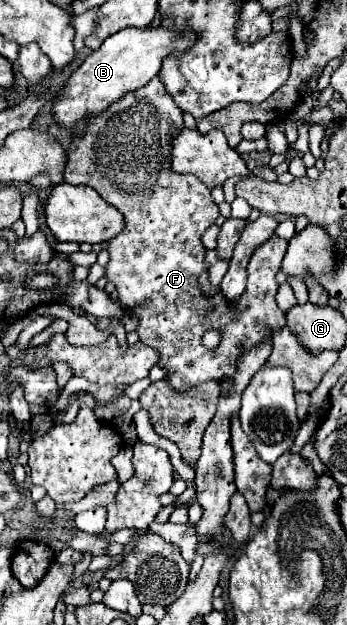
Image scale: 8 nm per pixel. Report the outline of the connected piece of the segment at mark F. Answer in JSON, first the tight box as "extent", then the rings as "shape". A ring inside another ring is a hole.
{"extent":[65,75,287,391],"shape":[[[155,75],[147,85],[127,93],[123,99],[109,105],[103,113],[87,117],[87,127],[81,133],[71,135],[69,161],[65,169],[65,181],[69,185],[89,185],[93,187],[107,203],[117,207],[125,217],[125,227],[119,235],[109,241],[111,261],[105,267],[105,275],[115,283],[119,291],[121,305],[135,313],[139,319],[137,333],[145,345],[159,349],[161,361],[169,375],[173,389],[185,391],[191,385],[203,381],[223,381],[235,373],[235,357],[251,349],[263,337],[263,329],[271,325],[271,331],[285,325],[285,313],[275,301],[277,281],[275,275],[281,269],[281,261],[287,253],[287,241],[273,235],[269,243],[263,243],[255,249],[247,266],[247,286],[237,309],[231,313],[229,301],[223,297],[221,289],[211,287],[209,273],[205,265],[205,247],[201,243],[203,231],[215,223],[219,209],[211,199],[211,191],[193,175],[179,175],[171,169],[171,141],[183,129],[183,113],[173,103],[167,93],[161,77]],[[209,329],[221,329],[223,339],[217,349],[209,351],[201,345],[201,337]]]}

